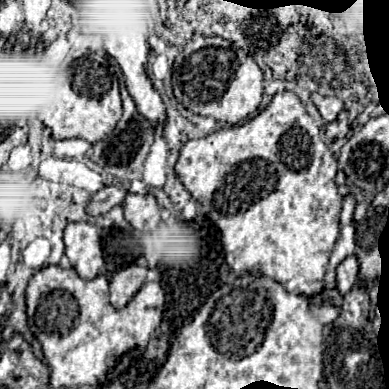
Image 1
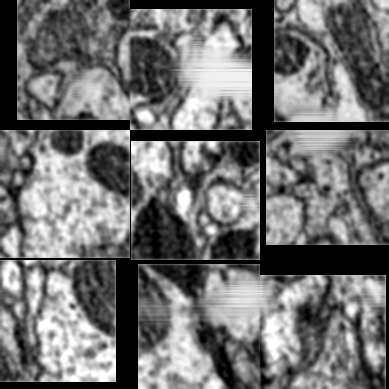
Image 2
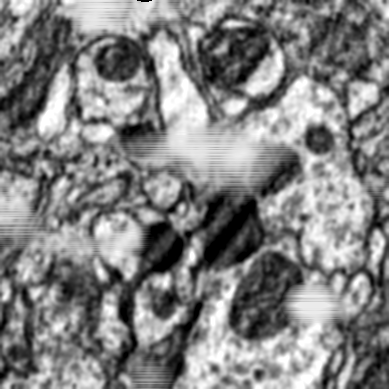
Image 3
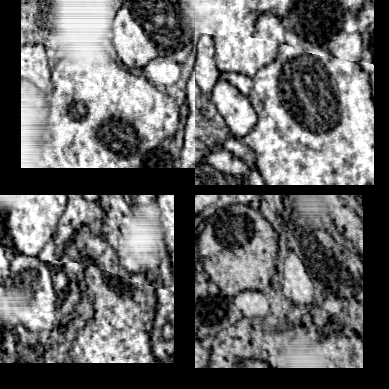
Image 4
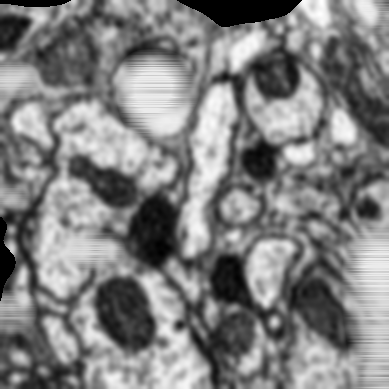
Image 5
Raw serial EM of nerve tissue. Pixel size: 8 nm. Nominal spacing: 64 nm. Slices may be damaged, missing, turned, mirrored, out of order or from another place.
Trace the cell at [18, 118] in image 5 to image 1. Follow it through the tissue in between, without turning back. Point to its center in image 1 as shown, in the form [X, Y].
[328, 107]

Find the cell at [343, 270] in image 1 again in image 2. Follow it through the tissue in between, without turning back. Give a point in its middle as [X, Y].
[12, 275]

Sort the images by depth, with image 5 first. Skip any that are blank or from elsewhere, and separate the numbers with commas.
5, 4, 3, 2, 1

